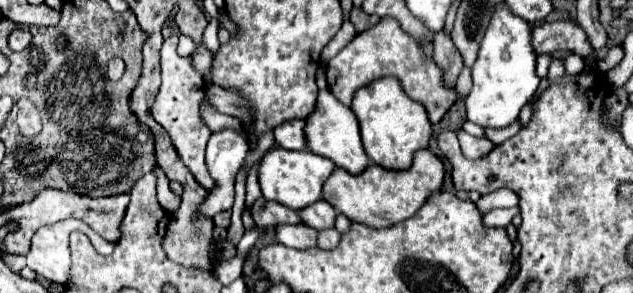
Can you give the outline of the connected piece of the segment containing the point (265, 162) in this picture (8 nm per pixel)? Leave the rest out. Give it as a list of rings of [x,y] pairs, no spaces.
[[[274,148],[270,152],[266,152],[260,160],[260,168],[258,168],[258,182],[262,188],[262,196],[276,200],[284,206],[290,206],[292,210],[300,210],[306,208],[310,204],[314,204],[320,196],[322,196],[322,184],[324,180],[330,176],[330,172],[334,170],[334,162],[318,156],[310,150],[284,150],[284,148]]]

